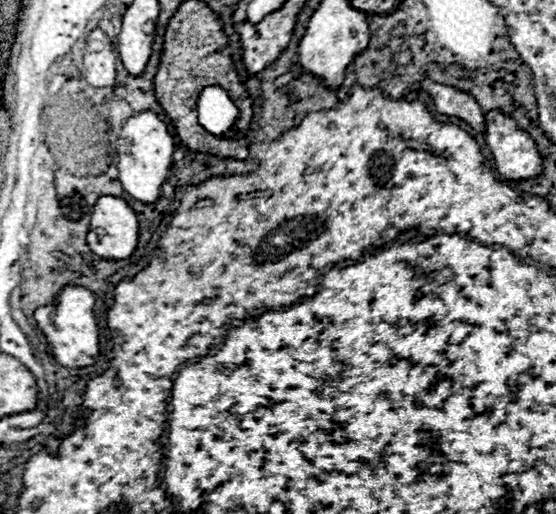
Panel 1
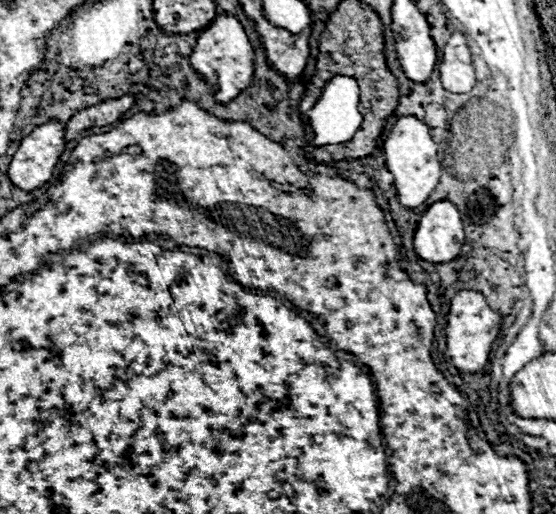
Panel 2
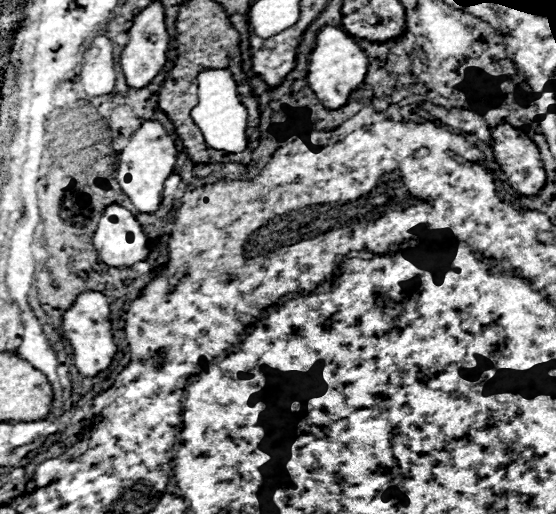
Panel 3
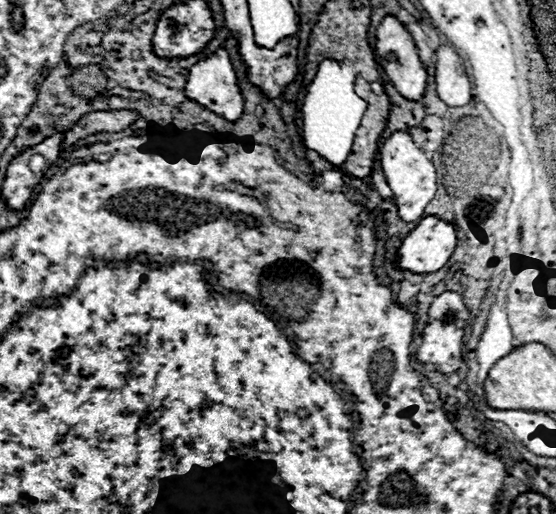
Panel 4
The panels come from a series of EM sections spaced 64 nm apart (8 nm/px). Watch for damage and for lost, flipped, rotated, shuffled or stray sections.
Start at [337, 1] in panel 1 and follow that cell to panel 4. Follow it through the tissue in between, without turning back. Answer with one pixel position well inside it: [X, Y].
[214, 84]

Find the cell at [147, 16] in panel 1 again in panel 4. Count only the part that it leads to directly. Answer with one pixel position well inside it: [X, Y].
[398, 51]

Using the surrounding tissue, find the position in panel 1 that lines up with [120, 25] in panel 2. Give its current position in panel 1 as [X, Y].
[437, 13]

